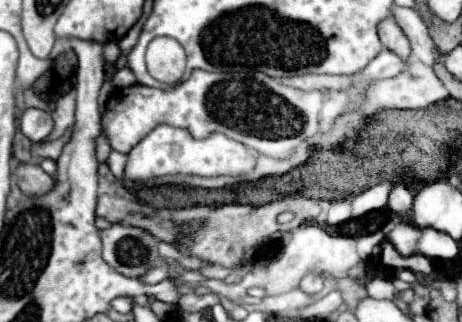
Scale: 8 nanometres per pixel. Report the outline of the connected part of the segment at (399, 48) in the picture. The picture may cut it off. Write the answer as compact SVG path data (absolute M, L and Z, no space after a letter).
M388 17L386 21L380 23L380 41L386 49L390 49L392 53L396 53L400 59L408 61L410 57L410 43L404 35L404 31L396 25L396 21L392 17Z

